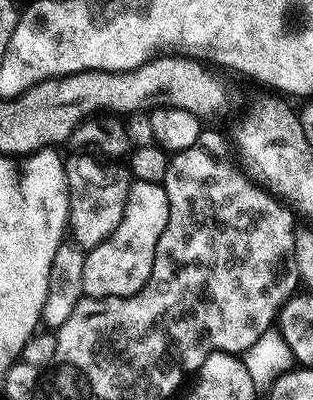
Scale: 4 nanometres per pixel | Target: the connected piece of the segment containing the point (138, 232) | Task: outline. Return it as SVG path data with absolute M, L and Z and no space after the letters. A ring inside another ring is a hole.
M132 180L121 223L108 240L87 253L84 294L88 297L128 297L141 291L153 271L153 255L165 231L165 223L169 223L169 195L162 184Z

